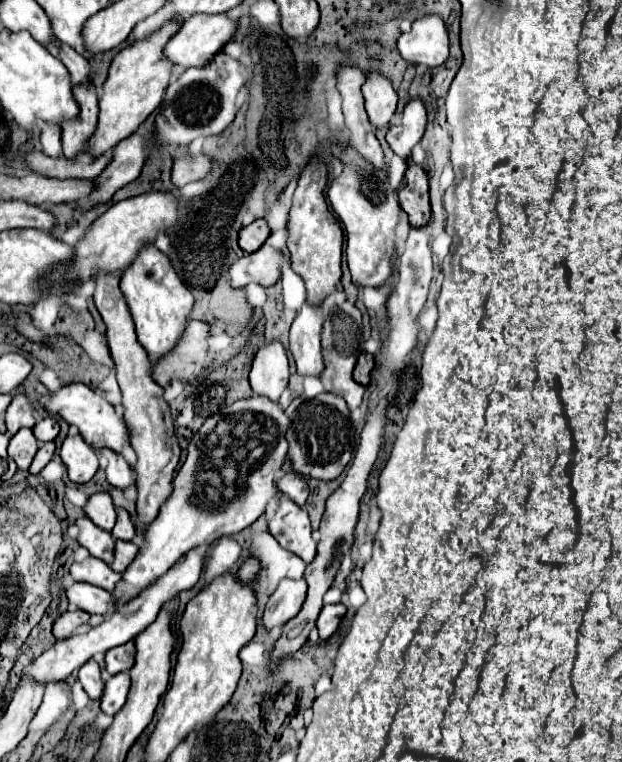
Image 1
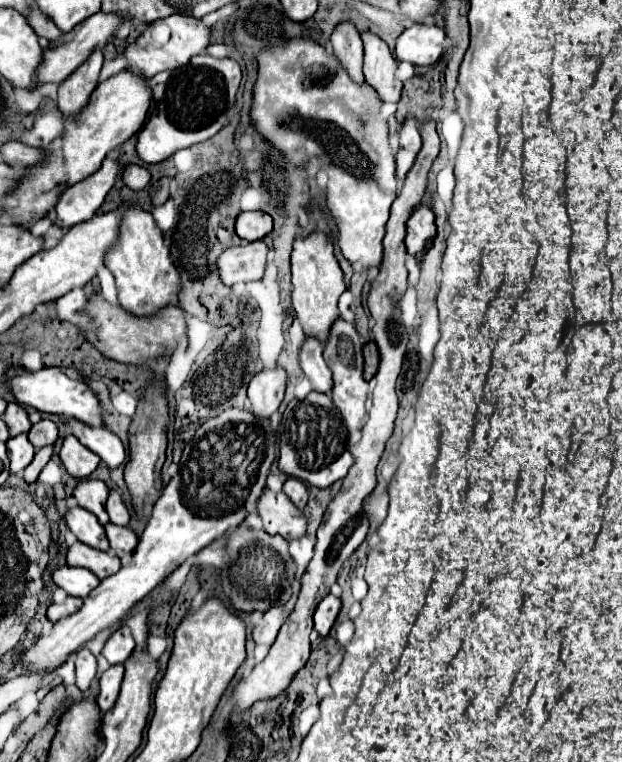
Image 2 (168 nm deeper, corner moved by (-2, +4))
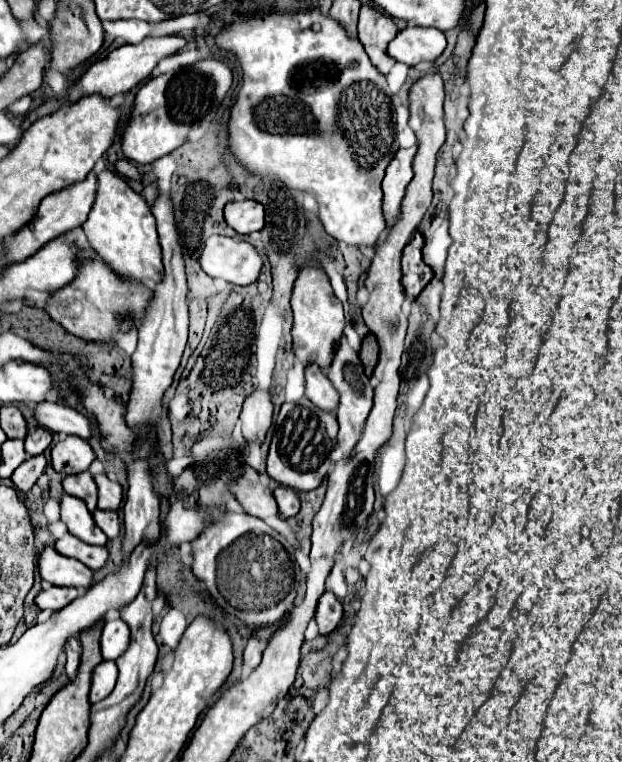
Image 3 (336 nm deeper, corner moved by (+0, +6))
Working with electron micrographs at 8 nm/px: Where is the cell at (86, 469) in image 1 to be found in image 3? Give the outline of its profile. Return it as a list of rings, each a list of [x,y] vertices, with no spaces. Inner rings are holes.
[[[69,435],[63,441],[59,441],[51,451],[53,469],[63,475],[75,475],[79,471],[87,471],[93,459],[95,453],[91,445],[75,435]]]

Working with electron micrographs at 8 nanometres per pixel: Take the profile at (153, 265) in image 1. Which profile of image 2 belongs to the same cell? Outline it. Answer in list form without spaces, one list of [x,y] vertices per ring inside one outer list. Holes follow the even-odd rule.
[[[121,203],[117,211],[121,209],[119,237],[105,253],[105,267],[115,277],[121,307],[129,309],[133,315],[153,315],[157,309],[171,303],[173,293],[179,293],[179,273],[169,259],[169,249],[163,245],[163,235],[153,215],[131,203]]]

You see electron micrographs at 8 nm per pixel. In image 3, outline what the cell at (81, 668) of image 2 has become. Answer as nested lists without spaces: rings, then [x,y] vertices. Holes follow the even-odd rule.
[[[69,639],[65,655],[67,655],[67,665],[65,665],[67,677],[75,679],[77,669],[79,669],[79,661],[81,661],[81,643],[79,643],[79,639]]]

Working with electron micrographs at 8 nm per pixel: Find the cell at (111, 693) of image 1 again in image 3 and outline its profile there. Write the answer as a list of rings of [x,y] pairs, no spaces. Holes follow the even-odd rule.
[[[103,661],[93,673],[89,701],[91,703],[103,701],[115,689],[115,681],[117,681],[117,665],[115,665],[115,661]]]

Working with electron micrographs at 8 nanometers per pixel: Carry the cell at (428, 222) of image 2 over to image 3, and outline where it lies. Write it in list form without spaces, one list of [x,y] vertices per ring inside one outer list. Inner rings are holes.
[[[415,231],[415,237],[403,249],[403,261],[401,261],[401,265],[403,265],[403,287],[411,299],[415,299],[421,293],[421,289],[433,277],[431,269],[423,263],[421,249],[423,249],[423,235],[419,231]]]

